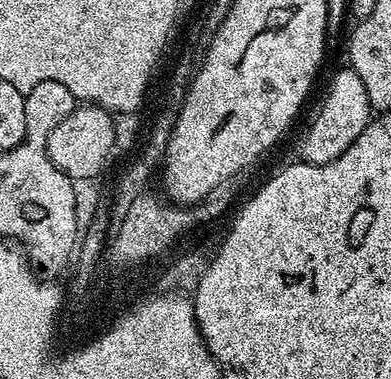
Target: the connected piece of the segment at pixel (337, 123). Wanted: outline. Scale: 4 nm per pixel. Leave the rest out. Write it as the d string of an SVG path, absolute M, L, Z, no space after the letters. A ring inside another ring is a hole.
M350 66L343 69L331 80L327 93L323 96L323 105L299 148L298 159L305 164L328 164L333 158L341 158L357 138L365 130L367 123L373 118L373 109L369 102L369 94L365 94L365 82L357 78L357 74Z

